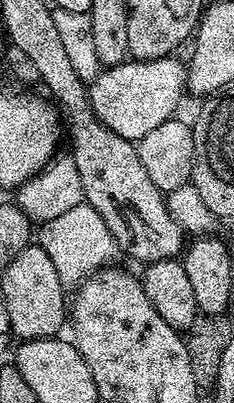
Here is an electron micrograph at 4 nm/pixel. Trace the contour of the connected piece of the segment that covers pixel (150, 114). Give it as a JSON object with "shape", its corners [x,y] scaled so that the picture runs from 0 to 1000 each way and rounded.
{"shape":[[[748,136],[697,139],[671,149],[551,144],[521,159],[449,166],[376,208],[376,251],[393,256],[393,270],[410,278],[415,293],[457,318],[487,323],[487,333],[568,352],[590,352],[671,313],[692,313],[692,303],[739,295],[756,285],[752,266],[765,263],[769,246],[795,238],[803,213],[803,174],[791,151],[752,146]]]}

